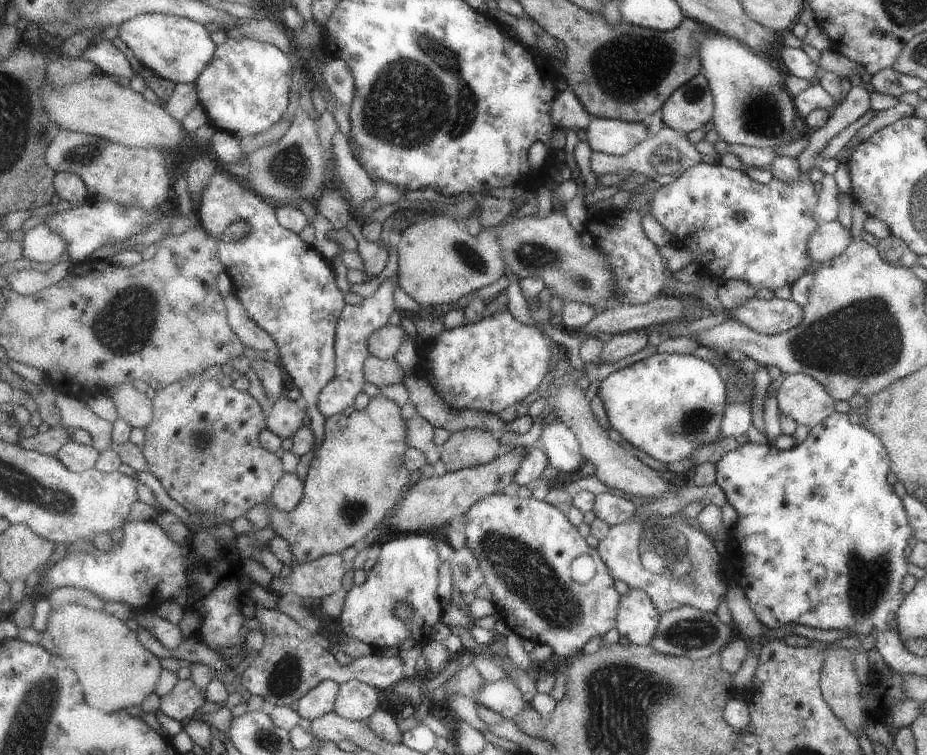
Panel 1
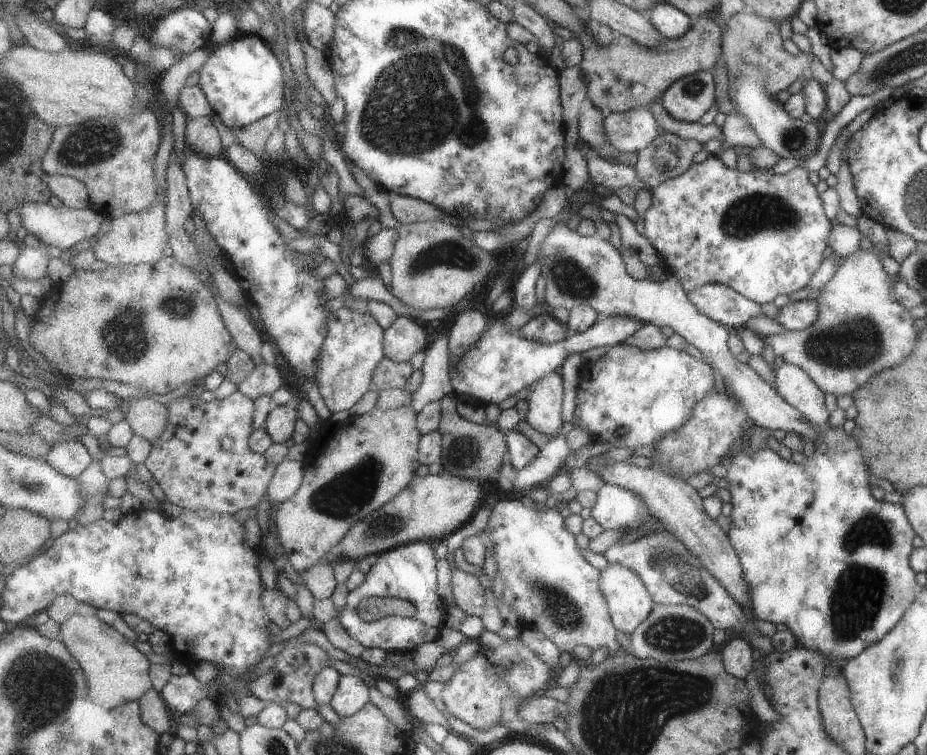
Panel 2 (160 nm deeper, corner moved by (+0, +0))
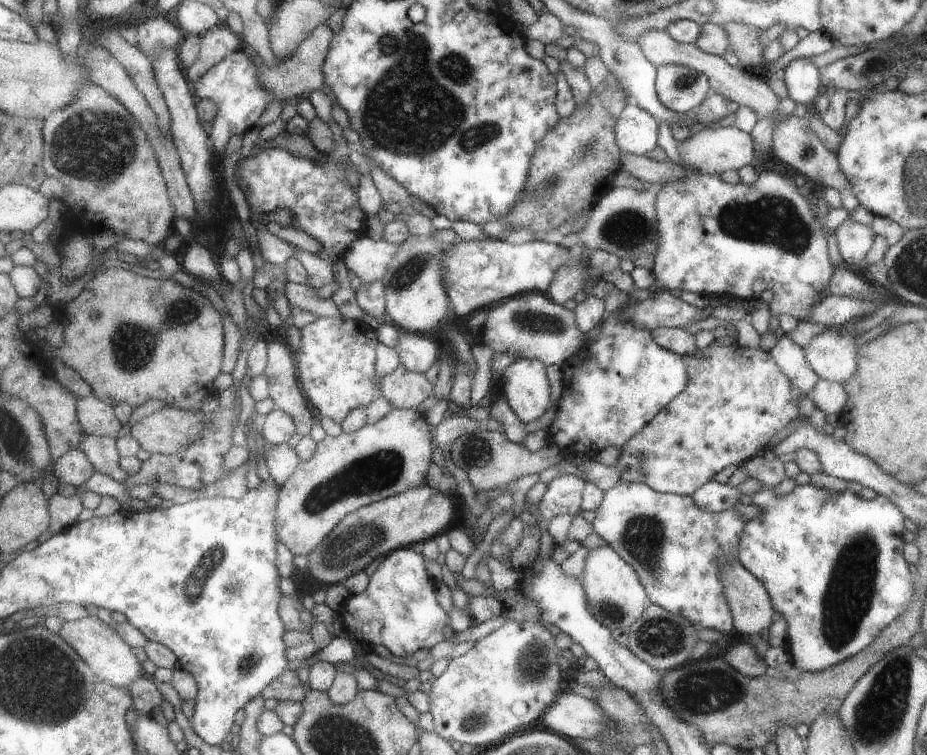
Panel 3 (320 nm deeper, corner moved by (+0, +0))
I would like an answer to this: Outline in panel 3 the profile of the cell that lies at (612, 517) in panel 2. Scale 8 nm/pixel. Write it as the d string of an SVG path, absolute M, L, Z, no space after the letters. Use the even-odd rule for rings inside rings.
M619 481L614 487L609 489L604 496L601 506L595 511L593 520L594 532L597 533L605 542L611 545L629 564L632 564L640 576L640 581L644 584L649 595L649 600L656 605L666 608L672 613L688 618L698 629L711 628L720 633L728 633L733 630L734 616L729 601L724 593L724 580L722 577L722 561L730 561L737 559L740 555L740 540L744 535L748 522L743 514L739 513L738 508L729 509L720 513L707 512L707 510L699 508L692 495L680 495L677 493L664 493L651 488L645 483L632 483L627 481Z

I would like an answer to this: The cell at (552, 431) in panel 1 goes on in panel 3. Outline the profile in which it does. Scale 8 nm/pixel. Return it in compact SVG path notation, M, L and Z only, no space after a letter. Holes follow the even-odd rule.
M539 359L513 361L502 374L500 389L524 423L541 418L551 402L547 365Z

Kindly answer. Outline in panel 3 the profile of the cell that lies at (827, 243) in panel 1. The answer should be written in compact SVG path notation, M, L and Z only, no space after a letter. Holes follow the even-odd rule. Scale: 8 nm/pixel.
M844 219L834 230L837 248L842 262L850 265L850 269L861 264L862 258L872 247L874 232L870 226L863 225L858 221Z

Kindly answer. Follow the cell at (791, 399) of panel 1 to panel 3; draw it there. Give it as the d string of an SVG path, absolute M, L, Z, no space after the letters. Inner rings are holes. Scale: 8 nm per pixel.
M783 334L775 341L768 353L782 375L809 397L818 376L807 364L802 348L793 343L786 334Z

